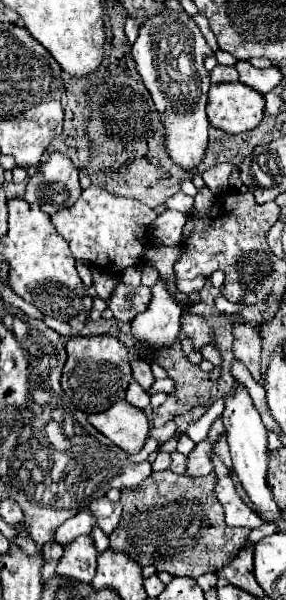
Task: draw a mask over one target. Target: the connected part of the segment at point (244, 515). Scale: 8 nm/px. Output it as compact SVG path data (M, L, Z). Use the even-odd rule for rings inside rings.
M213 455L213 465L215 465L215 473L217 473L215 495L225 509L225 523L229 527L247 527L247 529L261 527L263 525L261 517L247 503L241 501L231 477L229 477L229 469L221 463L221 459L217 455Z

